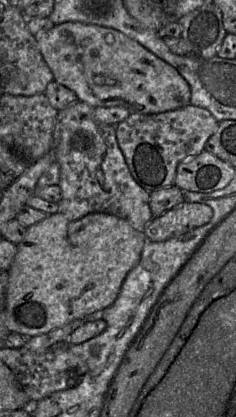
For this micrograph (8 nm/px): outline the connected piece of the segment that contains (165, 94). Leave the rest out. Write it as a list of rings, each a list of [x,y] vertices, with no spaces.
[[[65,22],[61,24],[56,24],[53,28],[45,32],[39,32],[34,35],[38,48],[43,56],[43,59],[47,63],[48,67],[53,73],[53,80],[61,85],[64,85],[68,89],[72,90],[79,101],[84,102],[94,108],[96,107],[113,107],[122,106],[128,109],[131,113],[141,113],[141,114],[155,114],[162,113],[166,111],[172,111],[185,107],[190,104],[191,91],[187,81],[179,74],[179,72],[158,58],[156,55],[151,53],[149,50],[144,48],[141,44],[133,39],[128,38],[123,33],[116,31],[114,29],[103,27],[99,25],[85,24],[81,22]]]

